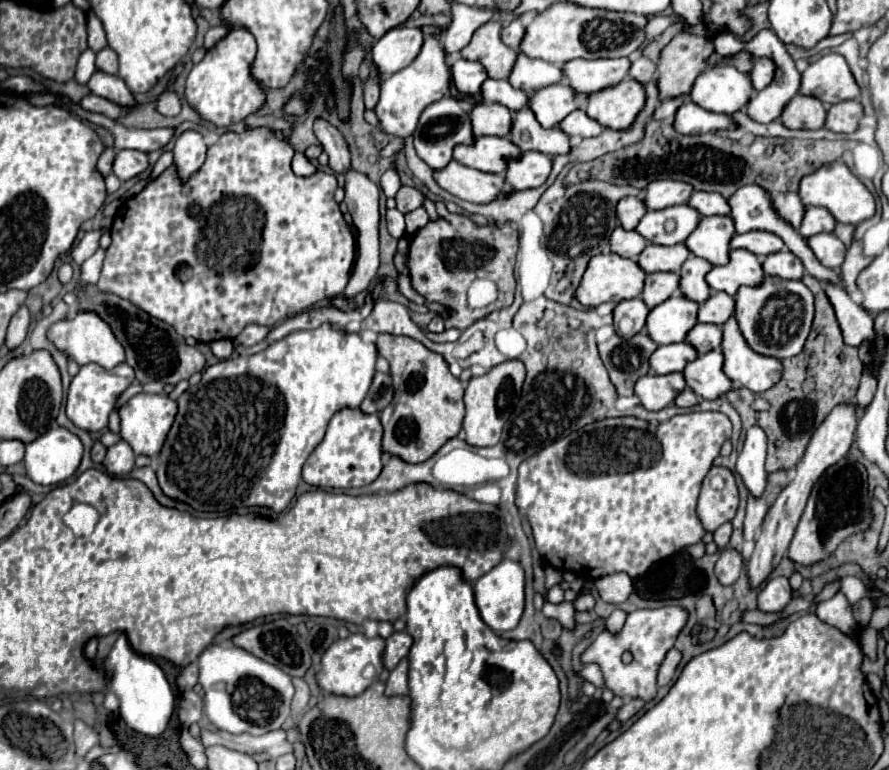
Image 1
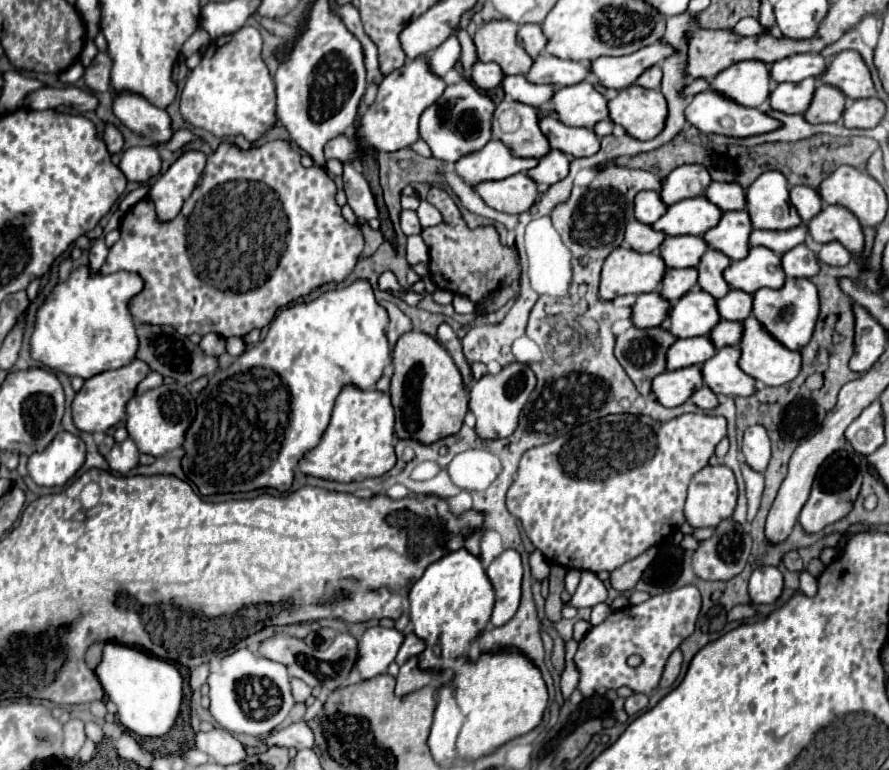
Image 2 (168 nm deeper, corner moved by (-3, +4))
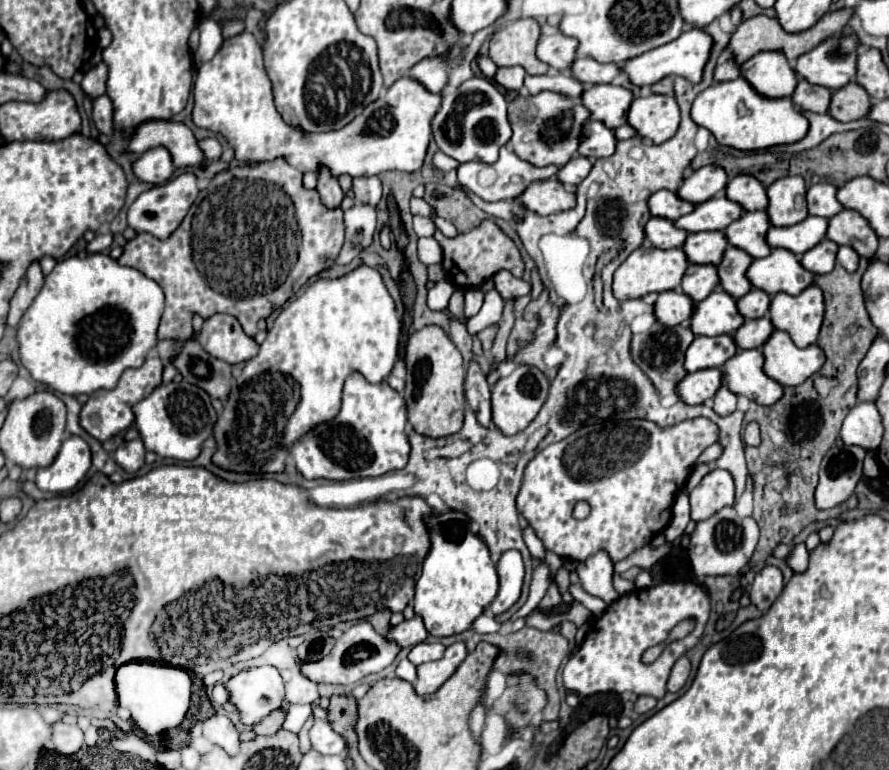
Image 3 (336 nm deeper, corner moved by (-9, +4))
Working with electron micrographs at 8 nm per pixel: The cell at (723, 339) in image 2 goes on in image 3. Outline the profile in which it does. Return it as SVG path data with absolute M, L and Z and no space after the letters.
M764 315L760 319L746 319L732 337L738 349L756 349L770 337L772 331L774 327L770 323L770 317Z

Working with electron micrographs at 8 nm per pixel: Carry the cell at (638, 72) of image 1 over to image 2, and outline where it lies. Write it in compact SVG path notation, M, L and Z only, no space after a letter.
M656 65L656 67L650 67L644 75L640 75L640 79L636 79L636 85L644 87L644 89L660 89L660 81L662 81L662 69Z

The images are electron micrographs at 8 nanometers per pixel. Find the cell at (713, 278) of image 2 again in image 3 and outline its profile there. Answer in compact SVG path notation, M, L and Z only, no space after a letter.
M738 247L726 249L726 255L724 255L722 263L718 265L718 277L720 277L720 285L724 287L724 291L730 297L738 299L752 289L752 285L748 283L748 279L744 275L750 263L752 263L752 257L746 251L742 251Z

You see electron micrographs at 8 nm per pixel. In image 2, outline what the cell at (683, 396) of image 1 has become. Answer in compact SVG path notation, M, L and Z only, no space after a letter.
M700 387L692 397L690 397L690 401L694 403L694 405L698 405L700 409L706 409L706 411L710 411L710 409L716 409L718 407L718 395L710 389L710 387Z

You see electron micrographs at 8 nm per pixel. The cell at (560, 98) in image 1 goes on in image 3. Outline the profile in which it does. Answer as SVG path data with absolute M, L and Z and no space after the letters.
M592 85L582 93L582 105L590 111L590 119L616 129L626 123L632 93L616 85Z

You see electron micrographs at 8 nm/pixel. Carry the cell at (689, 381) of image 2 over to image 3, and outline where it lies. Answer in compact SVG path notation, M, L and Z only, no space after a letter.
M706 369L688 373L676 387L676 393L686 405L698 405L706 399L712 399L718 387L722 385L722 371L720 369Z

